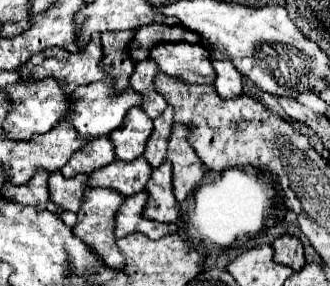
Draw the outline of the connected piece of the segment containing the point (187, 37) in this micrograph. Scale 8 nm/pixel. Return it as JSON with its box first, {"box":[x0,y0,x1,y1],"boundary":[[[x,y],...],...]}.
{"box":[128,25,200,61],"boundary":[[[144,25],[138,27],[128,49],[130,49],[130,57],[134,57],[134,61],[144,61],[150,53],[150,49],[162,41],[172,41],[172,43],[200,43],[200,37],[180,25]]]}

